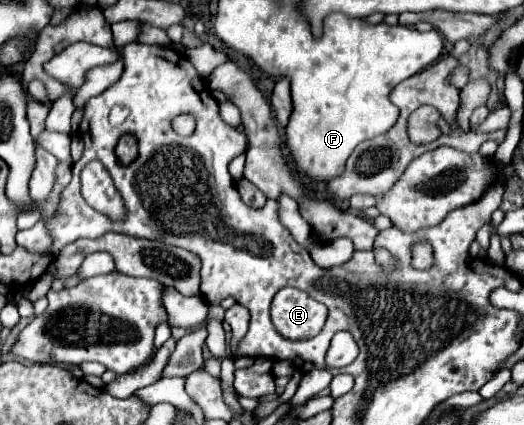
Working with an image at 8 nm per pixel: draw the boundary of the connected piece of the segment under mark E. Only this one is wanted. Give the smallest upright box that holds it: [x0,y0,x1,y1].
[272,287,328,339]

